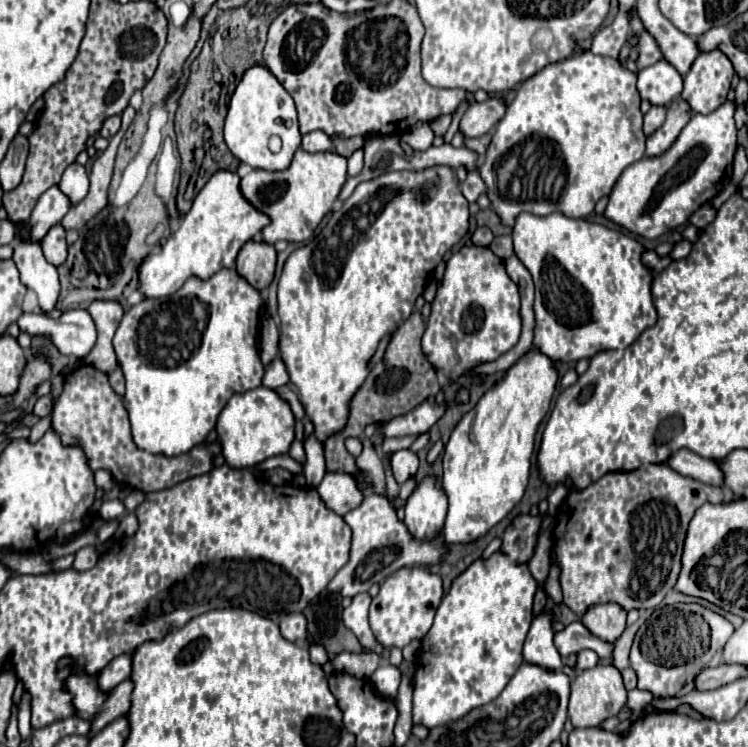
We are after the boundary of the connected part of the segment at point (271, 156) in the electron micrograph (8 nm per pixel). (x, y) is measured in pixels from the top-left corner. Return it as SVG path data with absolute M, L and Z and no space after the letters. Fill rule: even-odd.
M254 66L250 68L240 84L236 86L230 106L228 106L228 116L226 116L226 126L224 126L224 140L230 148L230 152L250 164L252 168L262 168L262 170L286 170L292 162L294 152L300 148L300 130L298 130L298 118L296 118L296 106L284 86L268 72L264 66ZM270 136L280 136L282 140L282 150L278 154L270 152L268 140Z

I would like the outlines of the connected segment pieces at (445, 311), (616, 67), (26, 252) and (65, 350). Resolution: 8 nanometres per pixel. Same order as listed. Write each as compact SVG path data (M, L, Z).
M464 246L446 262L446 274L432 302L432 314L422 338L428 362L456 380L476 364L496 360L520 338L520 294L500 260L490 248Z
M586 52L550 64L522 82L504 118L494 128L486 160L478 172L486 184L492 208L504 226L512 228L520 212L546 216L560 210L572 218L586 218L596 202L610 194L622 170L644 158L644 140L636 74L614 58Z
M20 242L14 248L14 264L22 284L36 292L42 312L52 312L60 296L60 282L56 268L44 260L42 248L32 242Z
M66 310L60 318L48 318L44 314L22 314L18 320L20 332L26 332L30 336L46 336L64 356L70 358L84 358L96 344L96 326L88 310Z

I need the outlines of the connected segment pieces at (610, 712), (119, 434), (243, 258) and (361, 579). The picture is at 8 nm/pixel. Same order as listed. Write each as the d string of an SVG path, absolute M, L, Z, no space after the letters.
M598 664L596 668L582 670L574 682L570 692L568 716L574 728L592 728L604 722L610 716L616 716L626 706L626 688L622 682L622 674L612 664Z
M82 364L66 376L64 392L60 394L52 412L52 428L60 432L66 444L78 442L84 448L92 470L104 468L114 476L116 482L142 492L172 488L178 482L208 472L212 468L212 456L220 452L218 442L210 446L200 444L198 448L192 448L190 454L182 454L174 458L168 458L164 454L150 454L146 450L136 448L132 444L128 412L122 404L122 398L116 396L116 392L112 390L108 376L90 364Z
M254 242L242 246L238 258L236 258L236 272L242 276L250 286L256 290L268 288L268 284L274 278L274 266L276 266L276 250L272 244Z
M366 492L362 504L344 516L344 522L352 528L352 548L350 560L346 566L338 570L338 574L330 580L328 590L338 592L344 598L352 598L360 592L368 592L374 582L382 582L386 576L404 566L430 566L440 562L444 552L444 540L438 536L432 542L412 540L404 522L398 520L396 510L388 502L386 496Z

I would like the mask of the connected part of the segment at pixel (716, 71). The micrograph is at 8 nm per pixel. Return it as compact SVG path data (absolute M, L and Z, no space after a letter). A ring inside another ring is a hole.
M720 50L702 52L694 60L688 76L684 76L682 98L694 112L708 114L726 102L732 78L732 62Z

